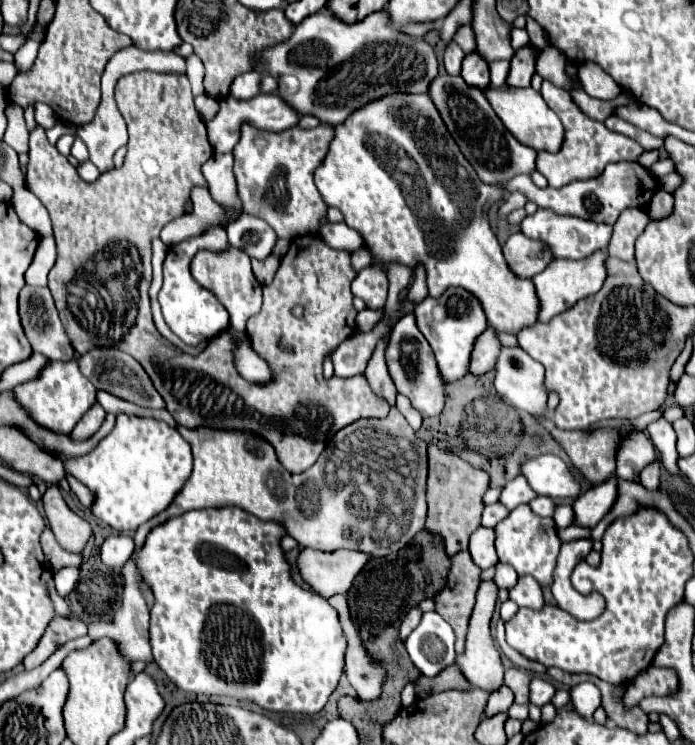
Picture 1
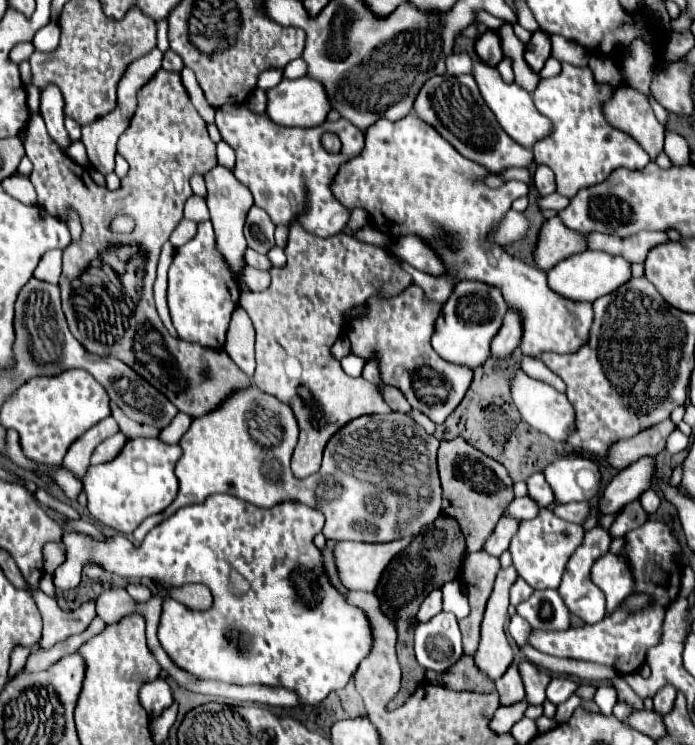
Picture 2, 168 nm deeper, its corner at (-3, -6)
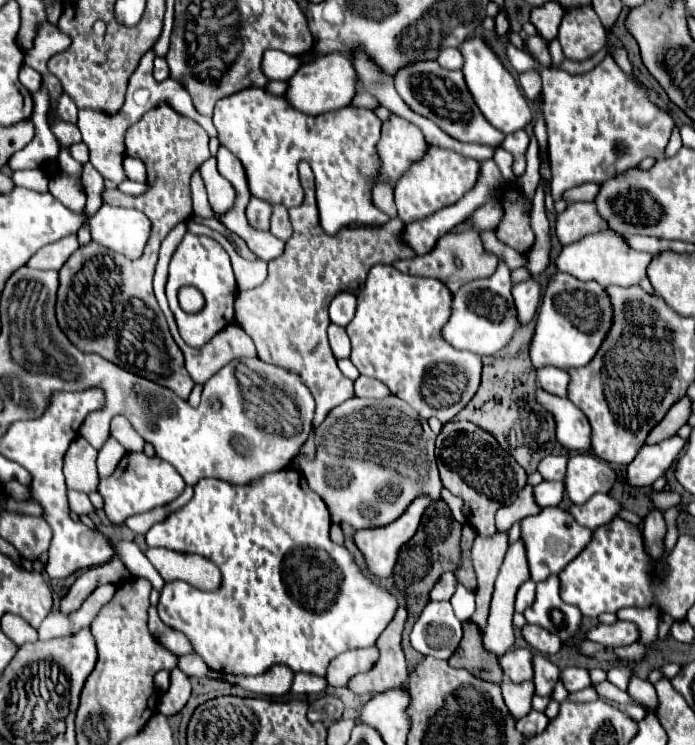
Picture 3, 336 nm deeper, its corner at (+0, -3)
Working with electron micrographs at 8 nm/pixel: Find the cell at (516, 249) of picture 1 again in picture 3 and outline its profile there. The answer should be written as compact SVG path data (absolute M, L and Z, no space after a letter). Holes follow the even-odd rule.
M571 203L563 213L557 215L557 239L561 245L575 243L587 235L601 233L607 229L607 223L599 219L593 203Z

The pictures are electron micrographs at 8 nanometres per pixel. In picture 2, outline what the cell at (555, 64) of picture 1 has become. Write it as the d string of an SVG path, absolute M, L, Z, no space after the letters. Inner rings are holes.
M619 86L614 98L606 102L606 118L612 126L636 138L652 162L664 150L664 126L654 118L648 98L636 88Z

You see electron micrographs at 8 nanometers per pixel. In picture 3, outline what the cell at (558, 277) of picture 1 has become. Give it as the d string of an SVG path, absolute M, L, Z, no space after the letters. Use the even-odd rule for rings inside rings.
M607 229L607 231L595 233L595 235L587 235L587 239L565 245L563 251L559 253L559 257L555 259L555 265L557 265L557 271L569 273L581 281L597 281L603 287L607 287L607 285L631 287L641 281L651 257L653 257L651 253L639 253L635 249L629 249L623 243L621 235L615 235L613 231Z

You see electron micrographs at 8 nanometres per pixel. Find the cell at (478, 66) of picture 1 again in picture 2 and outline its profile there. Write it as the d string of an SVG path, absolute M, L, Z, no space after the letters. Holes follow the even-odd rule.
M486 30L486 32L480 36L480 40L476 42L476 52L480 54L480 58L482 58L486 64L496 66L496 64L504 58L498 32L496 32L496 30Z

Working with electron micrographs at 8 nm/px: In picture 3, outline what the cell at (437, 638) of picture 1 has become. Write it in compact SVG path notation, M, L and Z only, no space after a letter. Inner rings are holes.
M449 601L427 603L413 625L411 645L421 655L449 659L461 641L461 621L455 617Z

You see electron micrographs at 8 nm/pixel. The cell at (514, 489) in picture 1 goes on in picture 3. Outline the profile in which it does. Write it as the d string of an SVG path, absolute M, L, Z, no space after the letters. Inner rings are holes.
M547 455L537 471L541 473L541 477L545 481L561 481L563 475L565 475L565 465L567 465L567 457L561 457L561 455Z

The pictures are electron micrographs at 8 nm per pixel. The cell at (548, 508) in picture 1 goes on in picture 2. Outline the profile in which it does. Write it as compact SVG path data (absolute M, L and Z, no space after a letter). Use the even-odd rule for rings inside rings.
M578 502L578 504L558 504L554 508L554 514L566 522L574 524L584 524L588 514L590 514L590 504L588 502Z

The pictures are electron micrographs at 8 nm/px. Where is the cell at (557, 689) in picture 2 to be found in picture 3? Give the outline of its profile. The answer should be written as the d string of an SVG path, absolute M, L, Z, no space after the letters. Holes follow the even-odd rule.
M567 667L561 671L561 681L565 685L565 689L569 693L573 691L581 691L585 687L591 685L591 679L589 679L589 671L581 669L581 667Z

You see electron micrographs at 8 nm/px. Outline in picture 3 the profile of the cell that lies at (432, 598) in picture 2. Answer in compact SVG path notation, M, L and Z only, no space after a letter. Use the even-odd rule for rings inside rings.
M443 573L437 581L437 585L429 593L431 601L449 601L455 591L455 583L457 583L457 579L453 573Z

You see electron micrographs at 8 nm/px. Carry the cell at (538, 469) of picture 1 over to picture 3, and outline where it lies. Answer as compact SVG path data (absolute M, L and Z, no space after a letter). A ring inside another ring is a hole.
M577 453L571 455L567 461L563 483L569 499L577 505L585 503L595 493L607 493L613 487L613 481L613 469L591 453Z

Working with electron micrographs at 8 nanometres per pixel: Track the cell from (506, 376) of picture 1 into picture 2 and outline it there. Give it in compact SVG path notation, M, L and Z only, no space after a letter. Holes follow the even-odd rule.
M516 370L514 378L512 378L512 398L514 398L514 404L518 406L522 418L530 426L548 434L554 442L566 442L568 430L574 428L574 406L570 406L566 394L560 394L552 386L546 386L544 382L526 376L522 370Z

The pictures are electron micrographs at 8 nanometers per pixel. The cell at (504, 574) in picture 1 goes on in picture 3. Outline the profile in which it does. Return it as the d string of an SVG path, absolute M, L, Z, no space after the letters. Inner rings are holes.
M525 581L525 583L519 587L519 591L517 591L515 609L517 609L519 613L523 613L523 611L533 603L533 599L535 599L535 583Z

